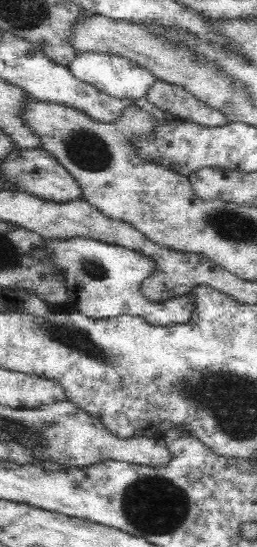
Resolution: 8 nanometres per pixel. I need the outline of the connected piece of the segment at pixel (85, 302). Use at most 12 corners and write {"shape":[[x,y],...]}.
{"shape":[[48,240],[76,312],[184,325],[195,296],[150,302],[153,261],[118,245]]}

